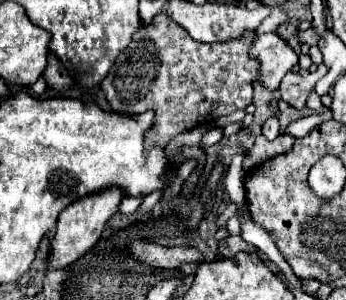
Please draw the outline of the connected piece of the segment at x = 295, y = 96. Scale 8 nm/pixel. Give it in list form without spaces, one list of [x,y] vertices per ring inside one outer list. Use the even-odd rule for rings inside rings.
[[[323,63],[317,67],[316,72],[312,72],[310,76],[300,76],[294,72],[288,72],[282,82],[280,82],[280,94],[282,100],[286,100],[290,106],[294,108],[304,108],[306,106],[306,98],[312,92],[314,84],[324,76],[328,68]]]

